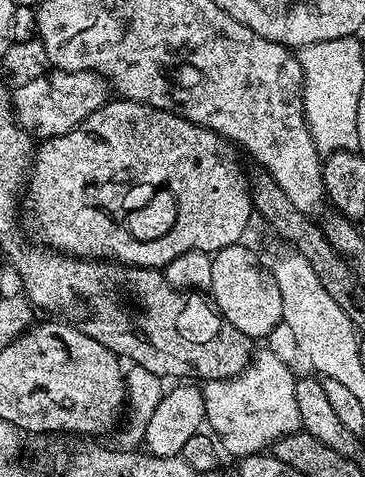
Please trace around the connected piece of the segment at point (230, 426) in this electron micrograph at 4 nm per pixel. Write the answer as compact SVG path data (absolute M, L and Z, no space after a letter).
M262 351L253 356L237 377L203 382L206 425L218 438L219 448L239 459L267 450L279 437L297 432L300 429L297 380L297 374L286 363L269 351Z

